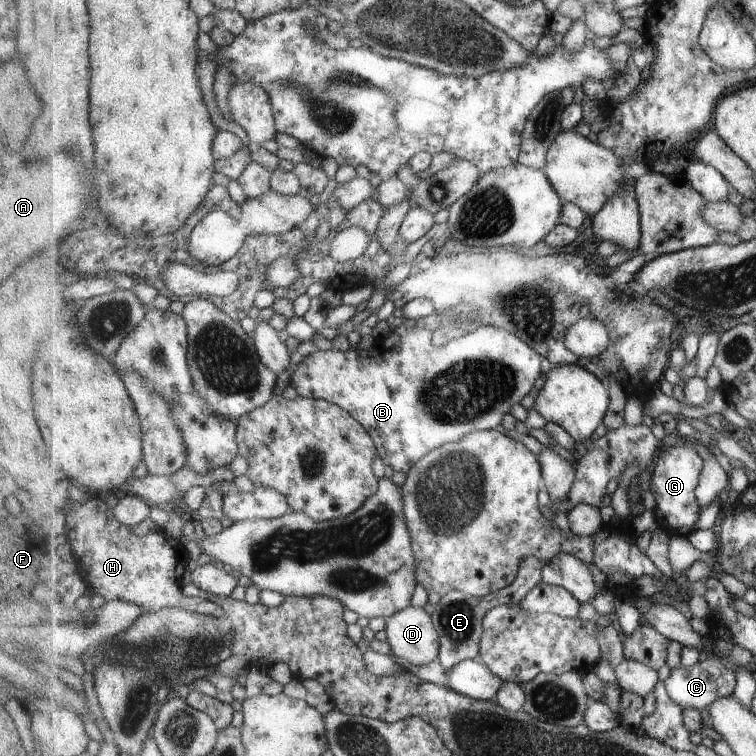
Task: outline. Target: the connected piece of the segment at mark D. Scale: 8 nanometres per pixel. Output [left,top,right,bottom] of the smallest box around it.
[385,607,440,666]

